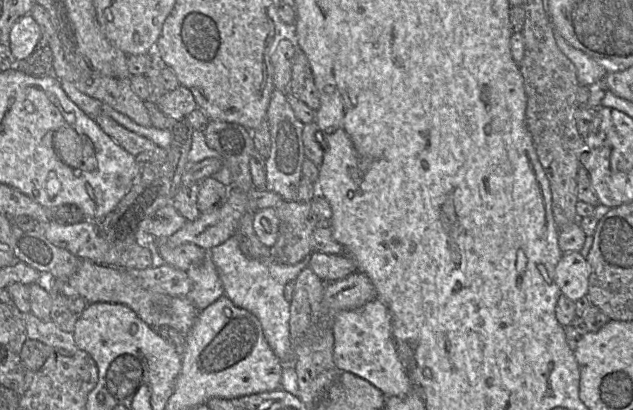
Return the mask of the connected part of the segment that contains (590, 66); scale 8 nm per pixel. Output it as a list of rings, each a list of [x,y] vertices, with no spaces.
[[[555,29],[554,37],[559,49],[574,64],[580,86],[589,87],[595,82],[604,79],[607,70],[600,63],[568,44]]]

